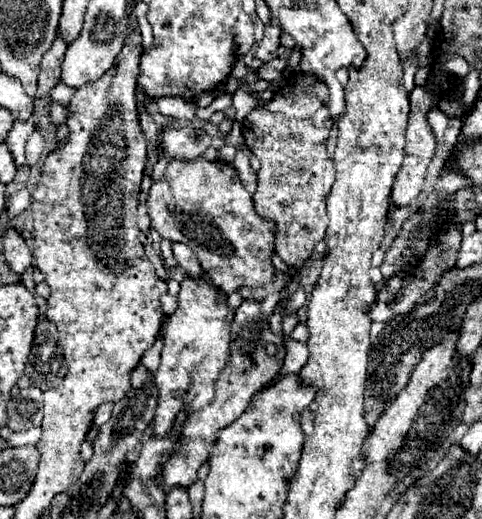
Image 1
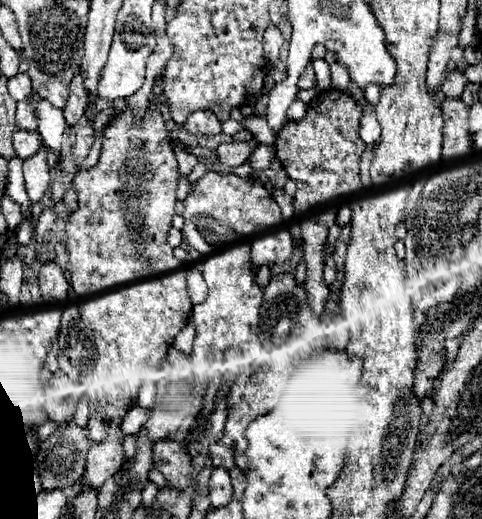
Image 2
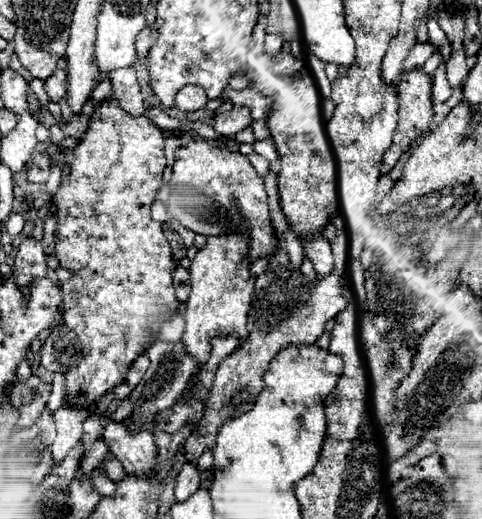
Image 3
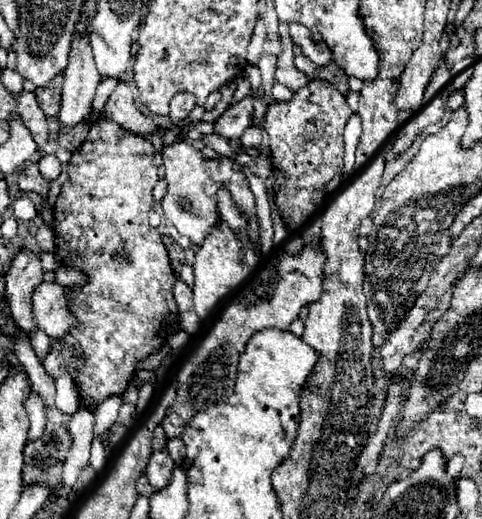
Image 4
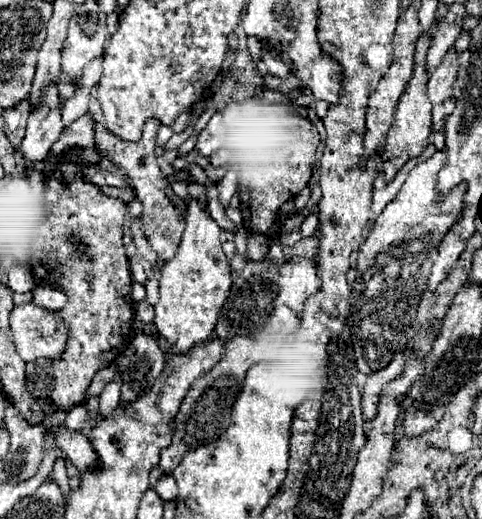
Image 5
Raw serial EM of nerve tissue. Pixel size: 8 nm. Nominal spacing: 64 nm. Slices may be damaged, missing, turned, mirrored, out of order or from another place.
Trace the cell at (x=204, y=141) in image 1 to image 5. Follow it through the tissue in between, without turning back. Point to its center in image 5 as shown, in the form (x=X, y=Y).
(x=214, y=138)

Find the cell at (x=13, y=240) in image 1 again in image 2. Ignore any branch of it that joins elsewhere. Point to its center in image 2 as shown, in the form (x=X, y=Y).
(x=54, y=288)

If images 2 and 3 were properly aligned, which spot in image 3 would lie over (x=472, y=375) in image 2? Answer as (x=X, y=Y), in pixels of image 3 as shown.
(x=419, y=385)

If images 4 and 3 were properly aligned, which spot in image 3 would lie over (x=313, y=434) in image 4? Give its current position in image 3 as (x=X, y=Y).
(x=341, y=444)

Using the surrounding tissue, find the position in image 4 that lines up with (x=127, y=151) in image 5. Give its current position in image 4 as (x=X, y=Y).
(x=156, y=129)

